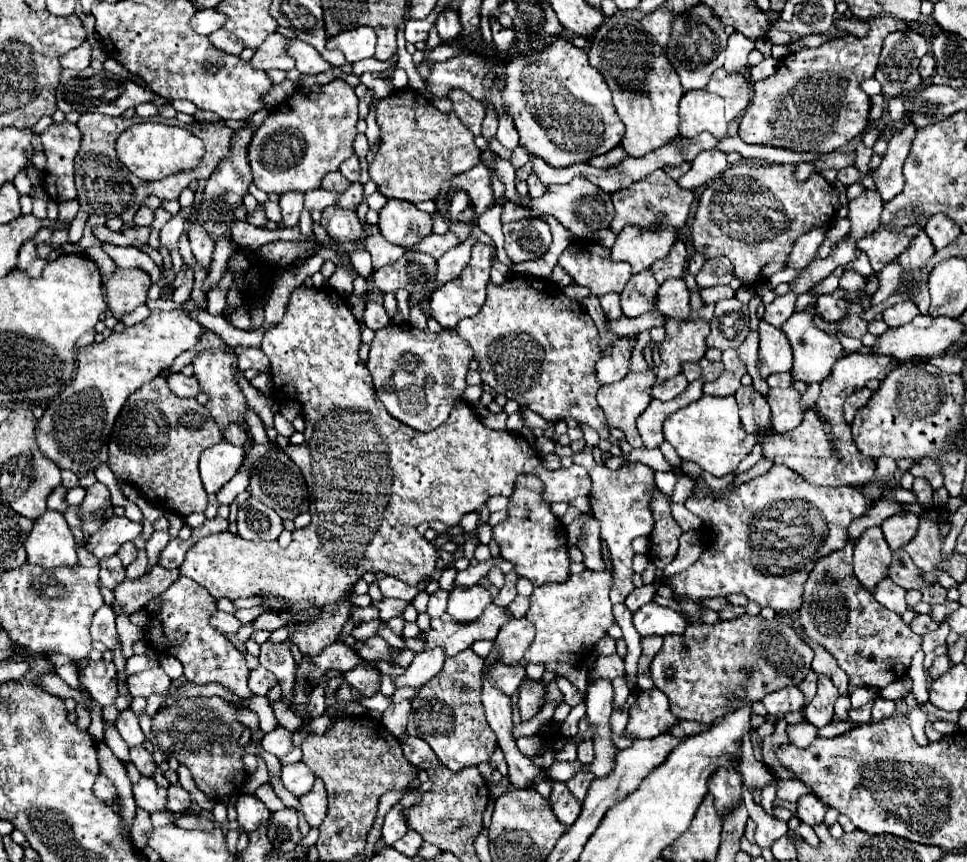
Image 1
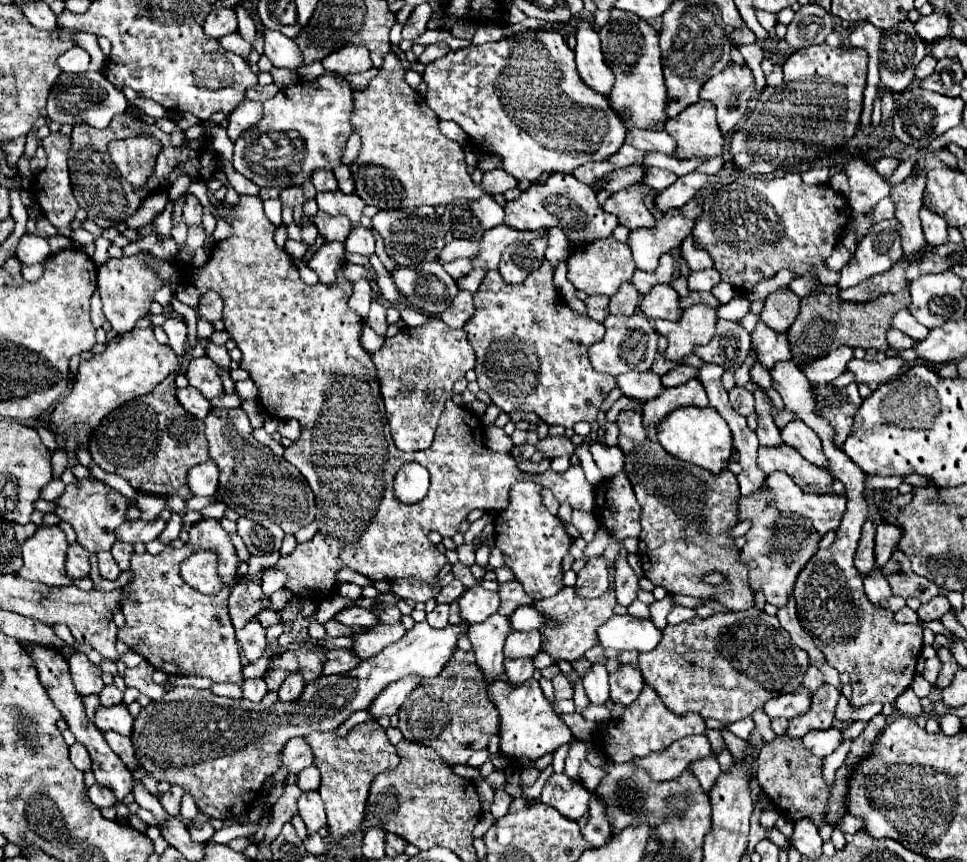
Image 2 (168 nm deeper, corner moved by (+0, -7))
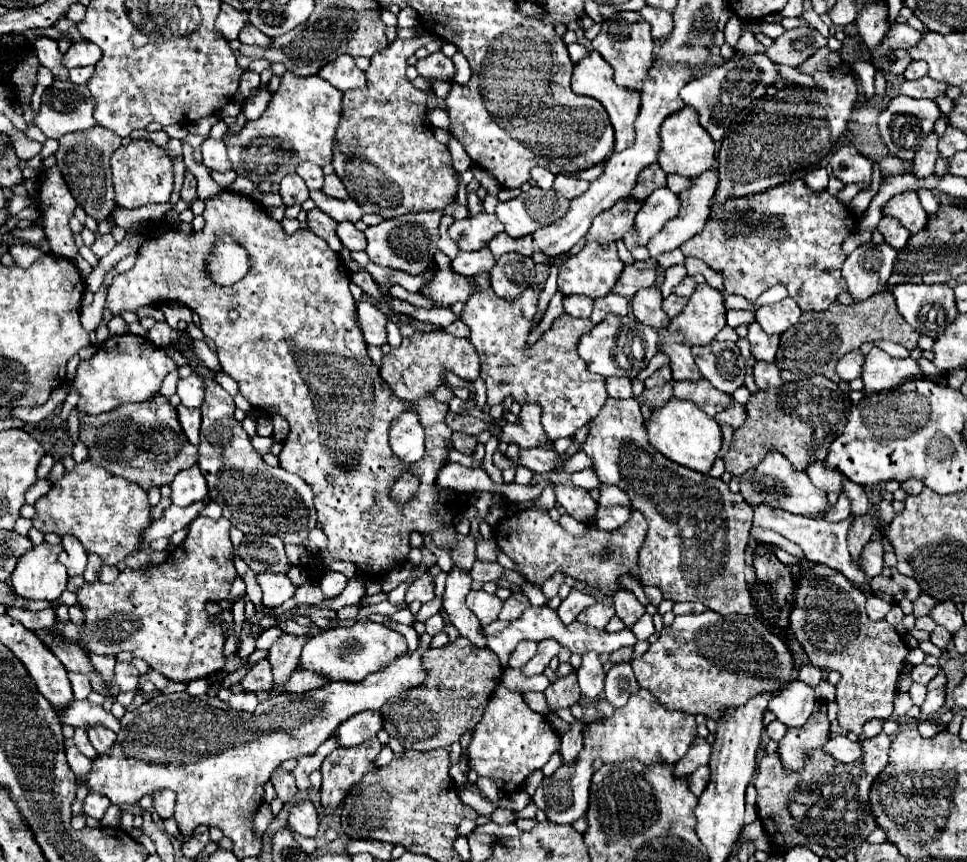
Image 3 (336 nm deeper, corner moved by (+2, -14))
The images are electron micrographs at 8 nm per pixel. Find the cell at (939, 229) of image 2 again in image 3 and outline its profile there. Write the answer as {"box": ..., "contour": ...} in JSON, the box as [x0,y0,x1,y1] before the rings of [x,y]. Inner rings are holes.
{"box":[884,192,928,234],"contour":[[[904,192],[896,194],[886,206],[884,206],[886,216],[898,218],[912,234],[922,232],[928,226],[928,214],[922,208],[918,194],[916,192]]]}

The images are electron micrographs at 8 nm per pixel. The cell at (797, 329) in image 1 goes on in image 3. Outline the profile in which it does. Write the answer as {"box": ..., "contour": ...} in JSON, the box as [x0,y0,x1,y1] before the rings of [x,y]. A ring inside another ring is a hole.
{"box":[836,350,864,380],"contour":[[[852,350],[848,352],[846,356],[842,356],[836,364],[836,374],[840,380],[854,380],[860,376],[860,370],[862,370],[862,364],[864,364],[864,356],[860,354],[860,350]]]}

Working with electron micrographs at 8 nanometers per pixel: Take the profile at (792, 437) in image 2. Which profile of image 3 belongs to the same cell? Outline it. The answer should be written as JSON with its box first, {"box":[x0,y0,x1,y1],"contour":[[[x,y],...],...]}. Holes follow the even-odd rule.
{"box":[806,462,842,492],"contour":[[[810,462],[806,466],[806,474],[812,484],[824,492],[840,492],[842,490],[842,474],[838,470],[828,470],[824,462]]]}

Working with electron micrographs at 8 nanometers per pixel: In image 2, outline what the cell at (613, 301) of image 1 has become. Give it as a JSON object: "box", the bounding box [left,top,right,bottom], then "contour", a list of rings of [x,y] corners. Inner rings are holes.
{"box":[586,295,608,321],"contour":[[[590,295],[586,301],[586,315],[594,321],[604,321],[608,315],[608,297],[606,295]]]}

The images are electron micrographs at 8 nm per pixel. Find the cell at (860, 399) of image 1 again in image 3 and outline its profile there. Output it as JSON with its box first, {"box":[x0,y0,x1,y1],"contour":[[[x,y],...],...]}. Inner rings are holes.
{"box":[724,376,852,476],"contour":[[[826,376],[784,382],[784,386],[776,390],[760,390],[752,394],[746,404],[748,418],[744,426],[734,430],[730,450],[724,456],[726,472],[734,476],[744,474],[748,468],[758,466],[770,448],[782,452],[796,470],[804,470],[810,462],[824,460],[834,438],[844,432],[850,408],[852,402],[848,392]]]}

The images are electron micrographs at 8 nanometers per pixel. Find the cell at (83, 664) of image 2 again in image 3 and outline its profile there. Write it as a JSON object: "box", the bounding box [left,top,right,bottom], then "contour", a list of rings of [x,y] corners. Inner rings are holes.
{"box":[70,672,92,700],"contour":[[[70,672],[70,682],[72,682],[72,692],[76,700],[86,700],[88,694],[92,692],[92,684],[86,678],[86,674],[80,672]]]}

